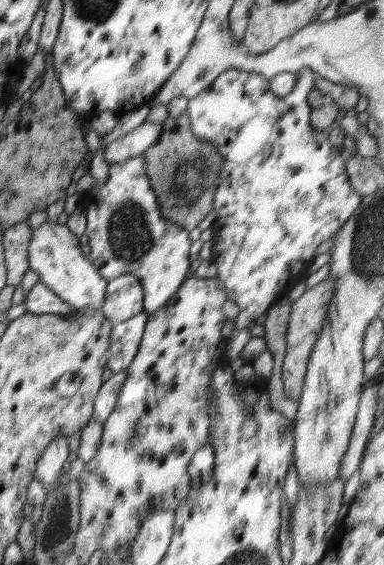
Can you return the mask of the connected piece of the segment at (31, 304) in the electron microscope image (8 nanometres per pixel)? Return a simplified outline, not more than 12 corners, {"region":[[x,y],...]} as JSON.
{"region":[[37,282],[25,296],[26,312],[74,316],[75,308]]}

